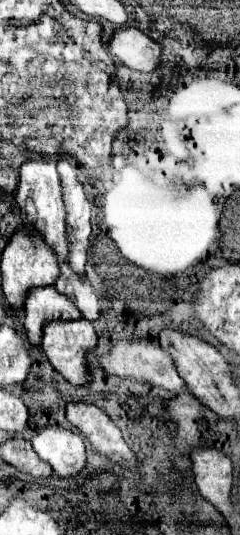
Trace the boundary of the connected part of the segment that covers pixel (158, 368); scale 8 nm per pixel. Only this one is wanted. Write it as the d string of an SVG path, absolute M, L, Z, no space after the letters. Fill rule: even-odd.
M141 338L113 340L111 350L99 358L99 366L105 372L105 376L117 376L123 380L139 380L139 382L145 382L145 384L151 384L151 386L157 386L163 390L171 390L171 392L187 390L187 384L175 370L175 362L171 362L171 356L159 344L141 342ZM139 354L141 354L141 358L139 358Z

